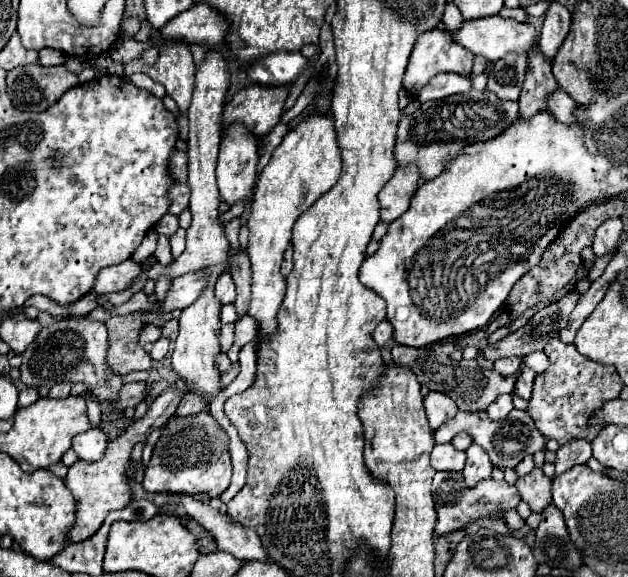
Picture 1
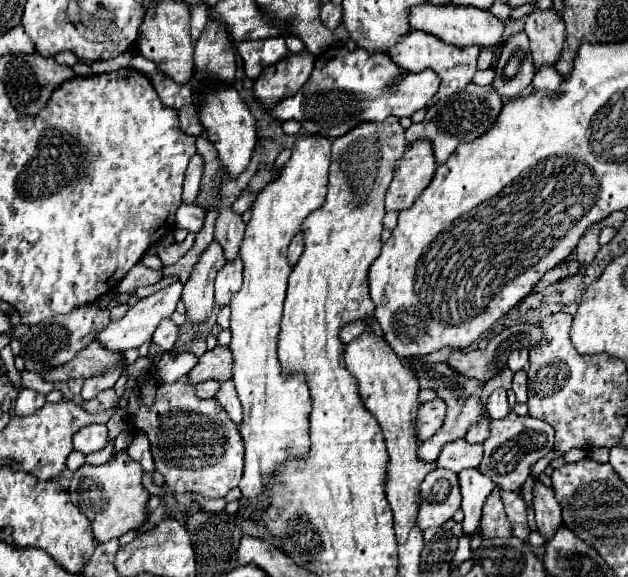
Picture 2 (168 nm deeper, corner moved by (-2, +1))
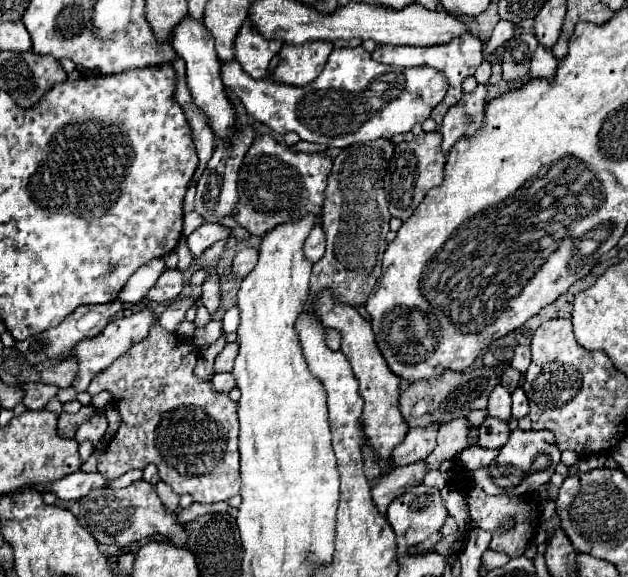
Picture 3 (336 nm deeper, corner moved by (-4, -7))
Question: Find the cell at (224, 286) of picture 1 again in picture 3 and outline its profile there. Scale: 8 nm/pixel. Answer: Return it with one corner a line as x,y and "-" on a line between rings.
255,247
241,249
233,259
233,275
237,275
237,277
249,275
249,271
253,271
253,267
257,263
257,257
259,257
259,253

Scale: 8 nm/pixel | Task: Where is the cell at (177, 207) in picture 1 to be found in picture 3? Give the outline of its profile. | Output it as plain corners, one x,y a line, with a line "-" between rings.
205,223
201,225
197,231
193,231
189,237
187,237
187,245
189,245
189,251
193,257
199,257
205,249
209,249
215,241
219,239
229,239
229,231
221,225
215,225
215,223

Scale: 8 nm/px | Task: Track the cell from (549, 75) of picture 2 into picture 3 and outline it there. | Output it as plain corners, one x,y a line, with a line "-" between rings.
537,47
535,57
531,59
531,77
543,77
543,79
553,79
557,69
557,59
551,55
547,47

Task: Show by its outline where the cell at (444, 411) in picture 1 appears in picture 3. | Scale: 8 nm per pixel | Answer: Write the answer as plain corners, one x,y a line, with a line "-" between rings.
437,425
409,429
405,439
399,443
399,447
391,455
393,467
411,465
425,459
435,449
435,439
437,439

